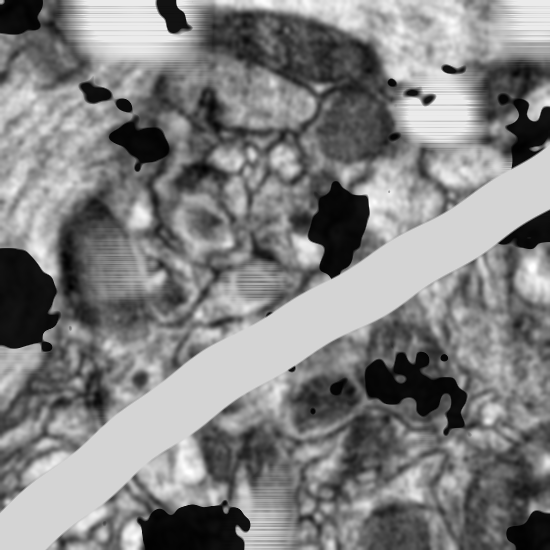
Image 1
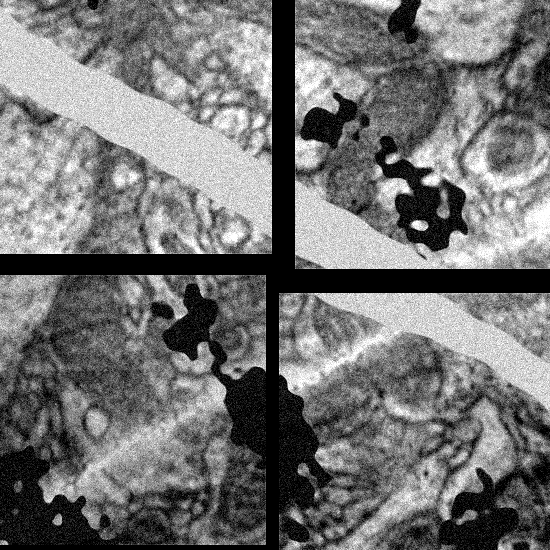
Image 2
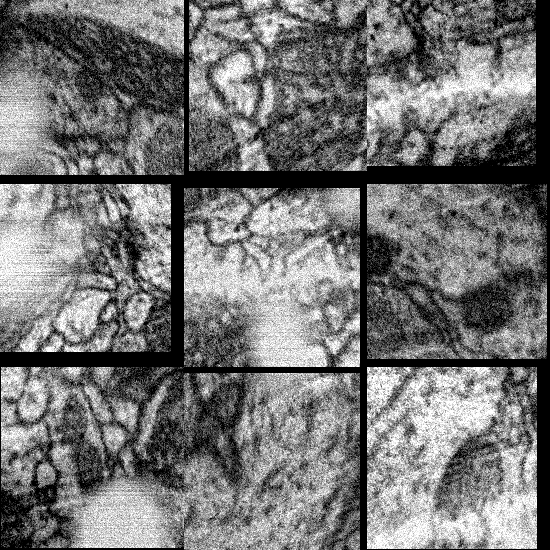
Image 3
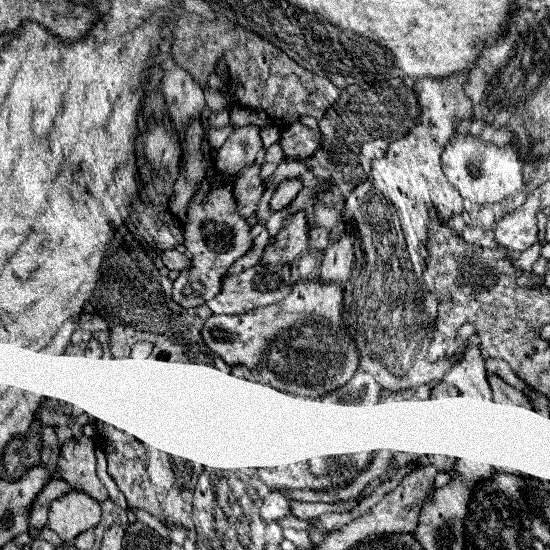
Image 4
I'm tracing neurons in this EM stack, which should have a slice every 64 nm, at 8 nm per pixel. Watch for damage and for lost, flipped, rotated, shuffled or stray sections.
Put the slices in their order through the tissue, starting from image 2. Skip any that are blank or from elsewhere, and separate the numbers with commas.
2, 4, 1, 3

